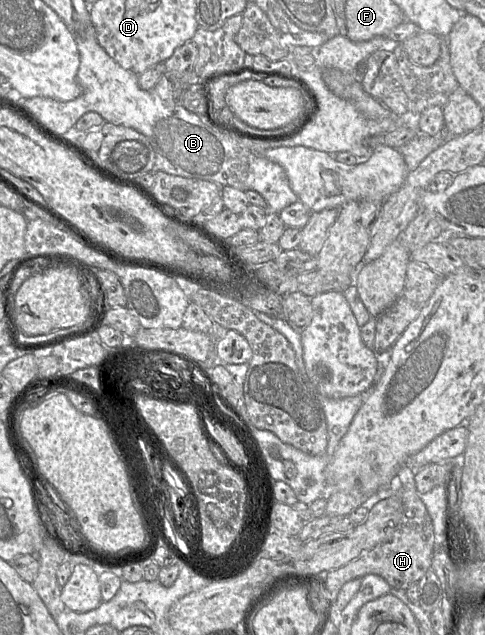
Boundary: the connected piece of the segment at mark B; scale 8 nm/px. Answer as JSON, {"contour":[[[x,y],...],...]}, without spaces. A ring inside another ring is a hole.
{"contour":[[[92,22],[85,32],[73,34],[80,54],[77,82],[82,93],[76,99],[65,102],[47,97],[18,97],[18,104],[32,117],[53,132],[64,135],[82,115],[95,111],[106,122],[131,127],[149,139],[155,152],[154,172],[212,181],[221,187],[232,186],[244,192],[256,191],[266,200],[267,213],[279,214],[299,200],[281,165],[254,154],[241,145],[241,138],[209,125],[203,116],[188,111],[182,104],[166,105],[154,89],[141,89],[138,75],[122,68],[99,45]]]}

